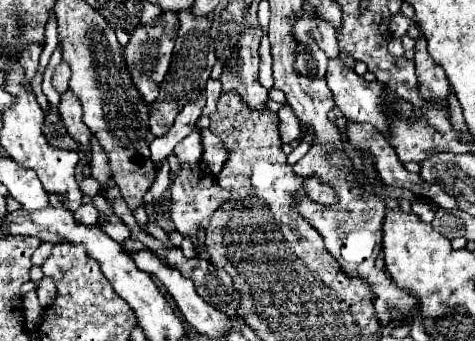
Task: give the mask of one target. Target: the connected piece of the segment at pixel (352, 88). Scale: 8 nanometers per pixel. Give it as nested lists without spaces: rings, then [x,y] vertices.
[[[339,57],[329,59],[325,81],[327,81],[327,87],[333,93],[335,105],[341,109],[343,117],[347,117],[349,121],[355,121],[355,123],[371,123],[387,137],[389,117],[387,117],[387,109],[383,109],[383,85],[379,81],[363,81],[363,77],[355,75],[353,67],[345,67],[345,63]]]

